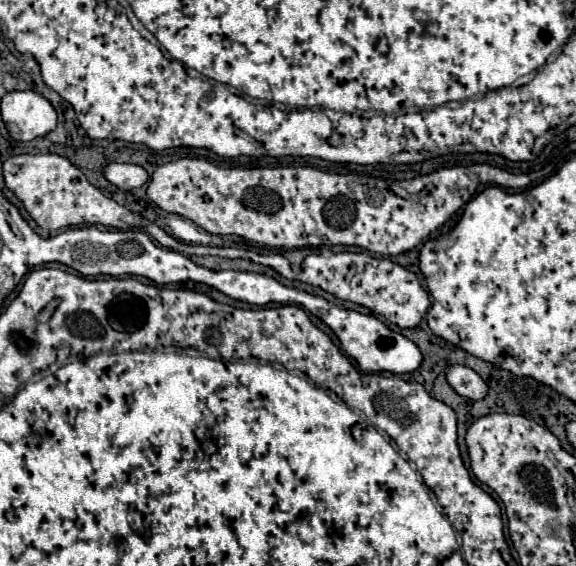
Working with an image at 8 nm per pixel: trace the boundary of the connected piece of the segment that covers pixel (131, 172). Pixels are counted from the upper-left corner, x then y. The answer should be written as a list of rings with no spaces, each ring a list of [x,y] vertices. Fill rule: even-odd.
[[[110,162],[104,166],[102,170],[104,178],[118,186],[118,188],[124,188],[124,190],[130,190],[130,188],[140,188],[148,182],[148,174],[144,168],[136,166],[136,164],[118,164],[118,162]]]

